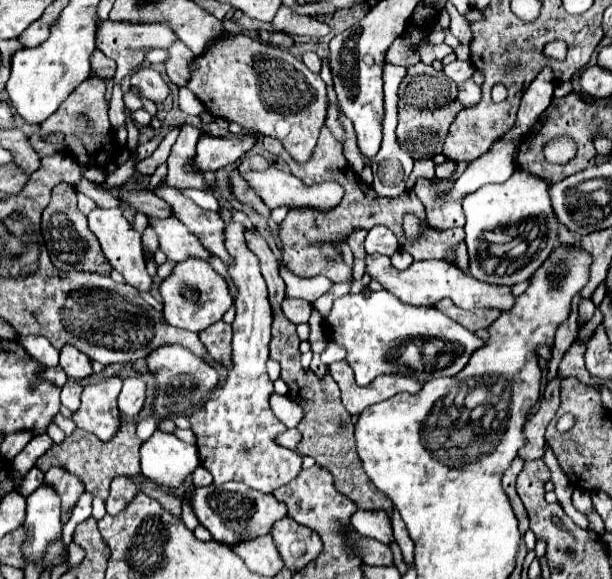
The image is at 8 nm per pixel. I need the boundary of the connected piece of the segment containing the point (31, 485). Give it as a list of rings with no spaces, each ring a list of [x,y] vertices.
[[[34,466],[26,476],[24,476],[24,480],[22,480],[22,486],[20,488],[16,488],[20,494],[24,494],[24,496],[28,496],[30,492],[34,492],[40,484],[42,484],[42,480],[44,480],[44,474]]]

